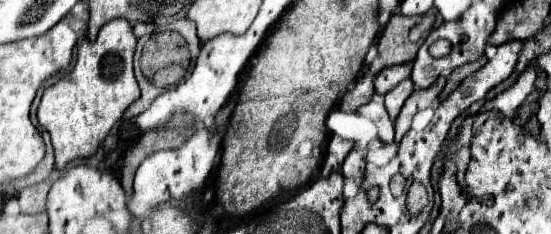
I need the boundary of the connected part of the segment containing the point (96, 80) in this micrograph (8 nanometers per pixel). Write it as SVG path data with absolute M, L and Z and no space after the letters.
M116 18L102 26L96 42L84 40L78 48L74 70L44 90L38 106L38 122L52 138L58 170L64 170L74 158L92 156L110 128L122 118L124 110L140 98L140 88L132 70L134 50L136 36L130 22Z

